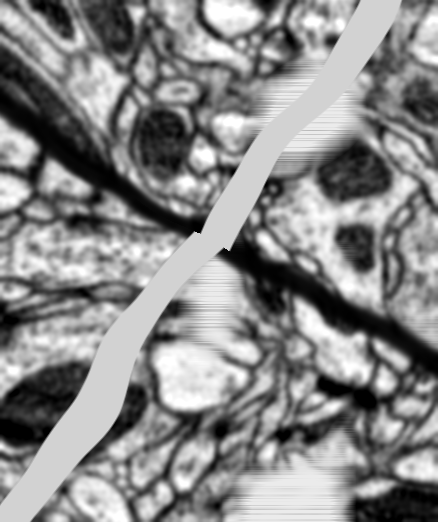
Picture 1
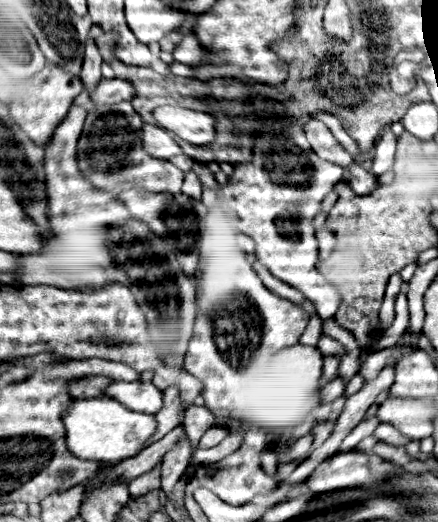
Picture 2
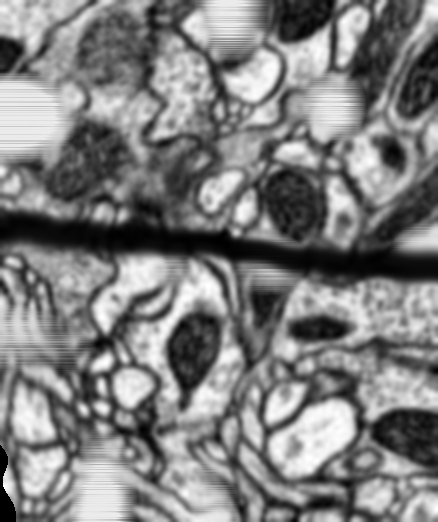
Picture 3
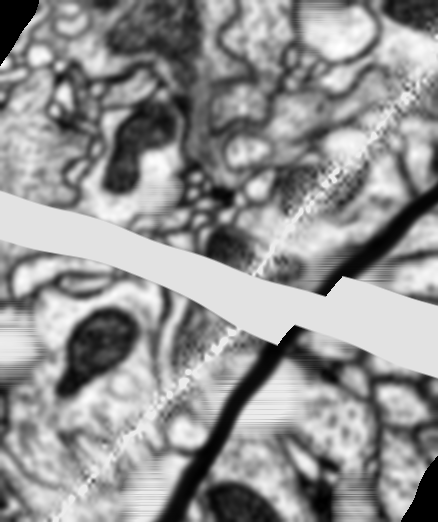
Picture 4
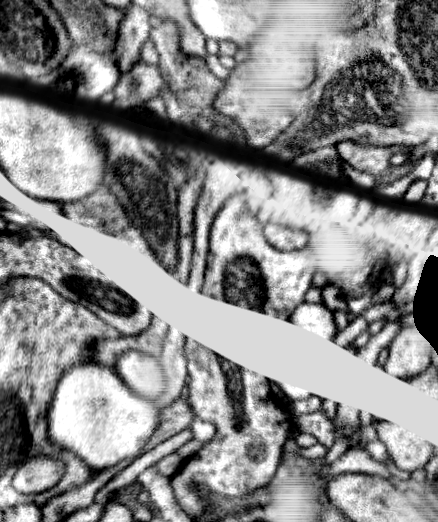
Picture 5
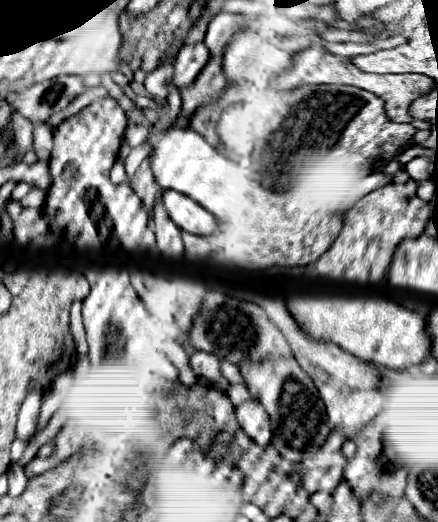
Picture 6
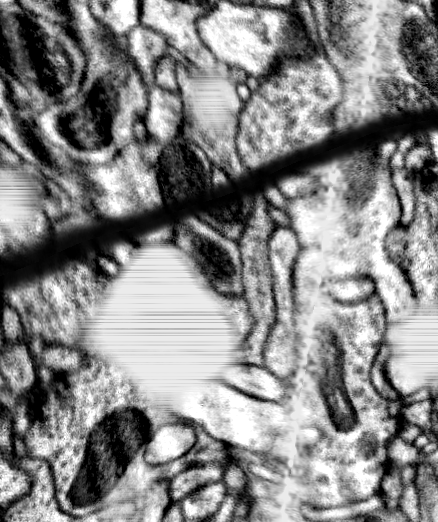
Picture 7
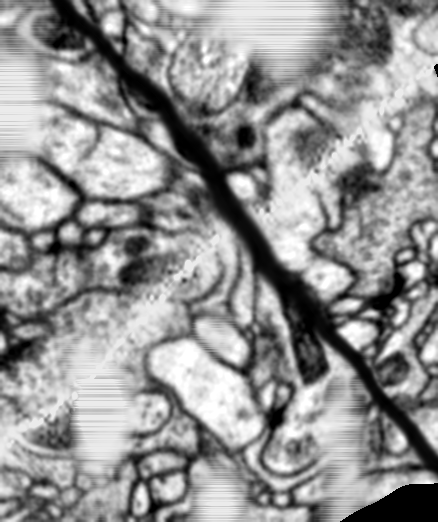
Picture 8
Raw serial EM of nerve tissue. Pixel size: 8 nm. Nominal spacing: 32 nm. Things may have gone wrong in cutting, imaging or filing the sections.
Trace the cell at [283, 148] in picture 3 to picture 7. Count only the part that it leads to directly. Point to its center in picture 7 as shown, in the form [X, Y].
[164, 119]

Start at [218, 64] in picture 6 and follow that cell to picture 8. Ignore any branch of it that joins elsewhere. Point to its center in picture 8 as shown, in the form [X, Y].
[160, 462]

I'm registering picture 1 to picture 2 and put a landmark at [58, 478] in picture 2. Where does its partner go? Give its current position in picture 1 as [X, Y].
[147, 435]

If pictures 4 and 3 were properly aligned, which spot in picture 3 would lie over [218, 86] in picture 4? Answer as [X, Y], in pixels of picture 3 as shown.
[166, 171]

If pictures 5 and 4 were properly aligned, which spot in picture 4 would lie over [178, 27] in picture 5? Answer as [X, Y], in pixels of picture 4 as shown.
[364, 70]

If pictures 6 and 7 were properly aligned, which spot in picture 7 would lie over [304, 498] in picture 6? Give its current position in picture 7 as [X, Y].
[184, 93]

